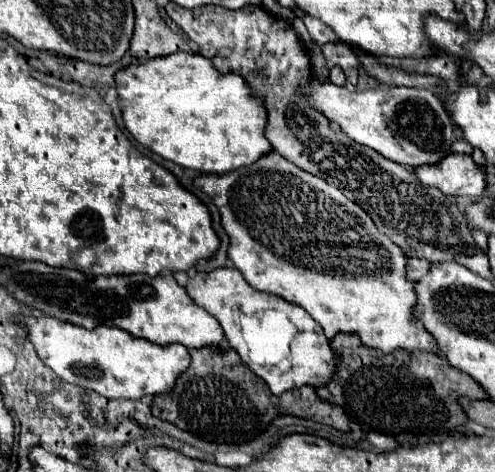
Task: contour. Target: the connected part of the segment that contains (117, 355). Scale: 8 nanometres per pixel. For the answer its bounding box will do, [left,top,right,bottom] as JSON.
[25,317,189,399]

